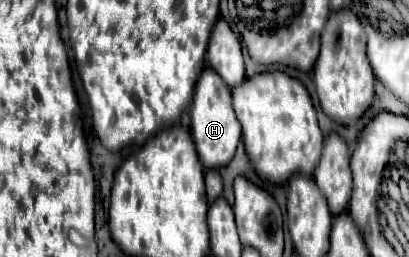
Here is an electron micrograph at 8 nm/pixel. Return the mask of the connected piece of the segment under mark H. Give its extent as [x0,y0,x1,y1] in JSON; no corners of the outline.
[191,69,241,167]

